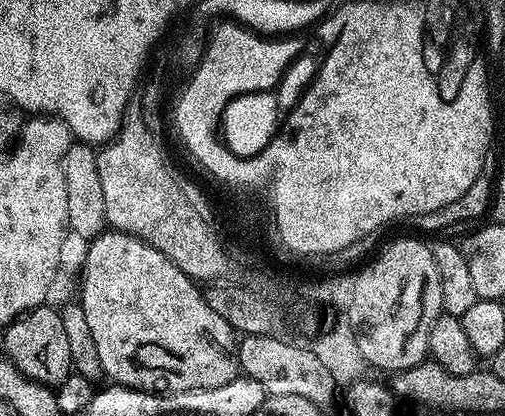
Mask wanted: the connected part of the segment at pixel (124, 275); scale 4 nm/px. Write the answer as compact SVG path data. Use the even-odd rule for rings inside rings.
M107 230L89 241L87 248L90 249L82 264L80 303L100 353L103 373L111 376L115 385L139 388L142 392L183 392L224 386L238 379L239 337L234 328L208 306L203 289L184 274L180 266L127 232Z

